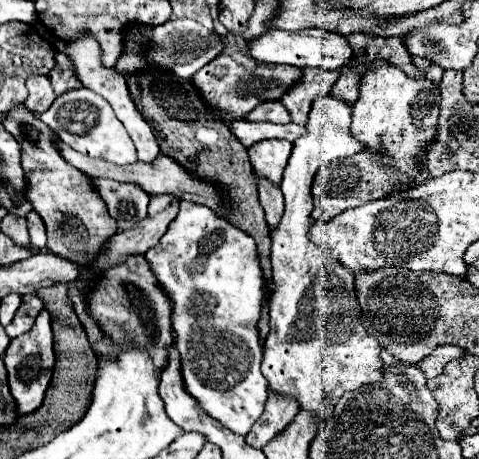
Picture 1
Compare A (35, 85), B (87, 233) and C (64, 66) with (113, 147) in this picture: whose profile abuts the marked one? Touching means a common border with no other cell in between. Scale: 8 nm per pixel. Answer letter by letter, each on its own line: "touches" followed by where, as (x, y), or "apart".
A: touches (49, 106)
B: touches (48, 126)
C: touches (69, 90)

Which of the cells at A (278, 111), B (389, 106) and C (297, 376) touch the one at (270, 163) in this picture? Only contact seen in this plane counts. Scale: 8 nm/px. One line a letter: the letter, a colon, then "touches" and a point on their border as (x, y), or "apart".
A: apart
B: apart
C: touches (286, 164)

